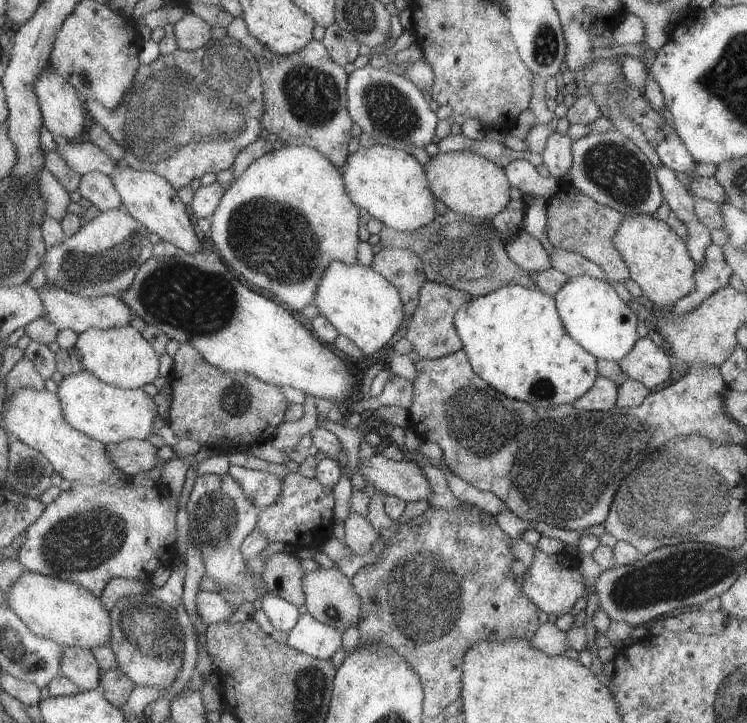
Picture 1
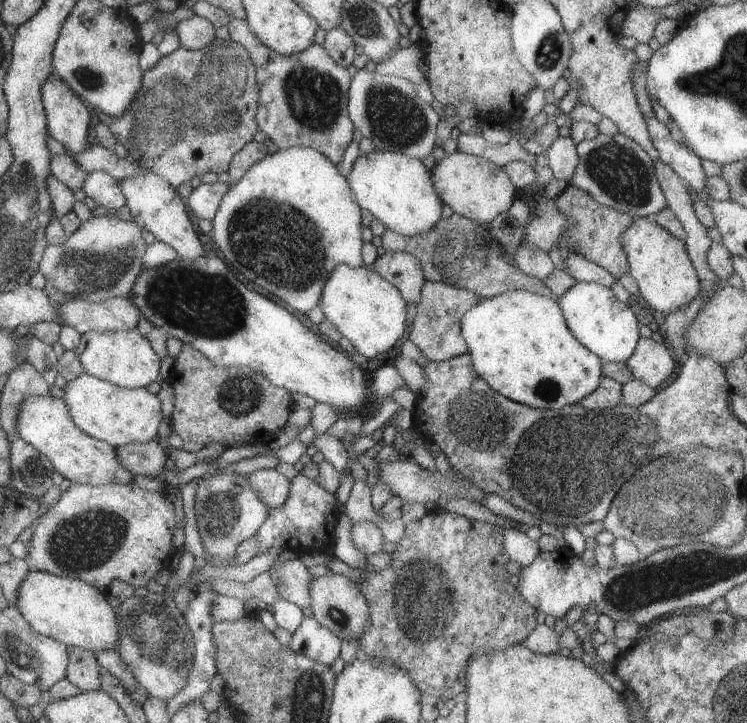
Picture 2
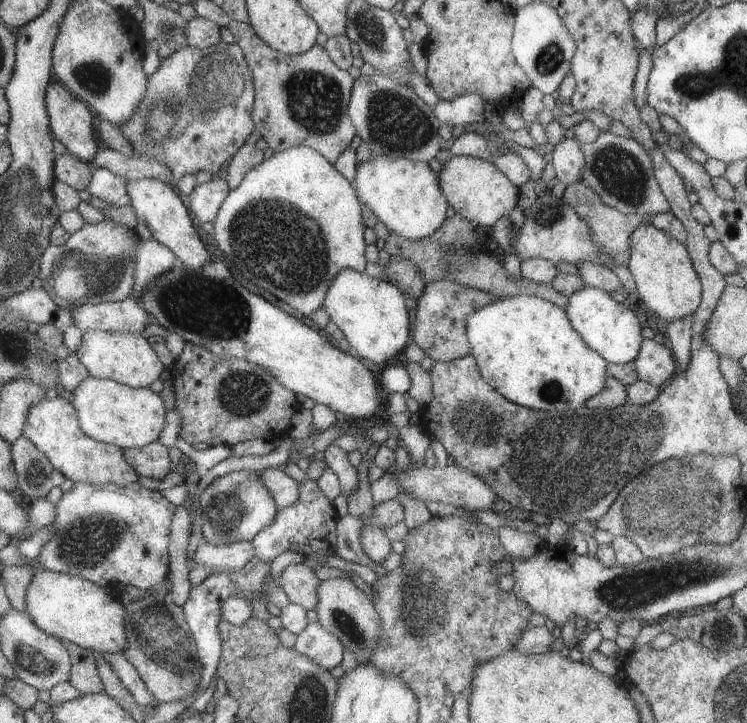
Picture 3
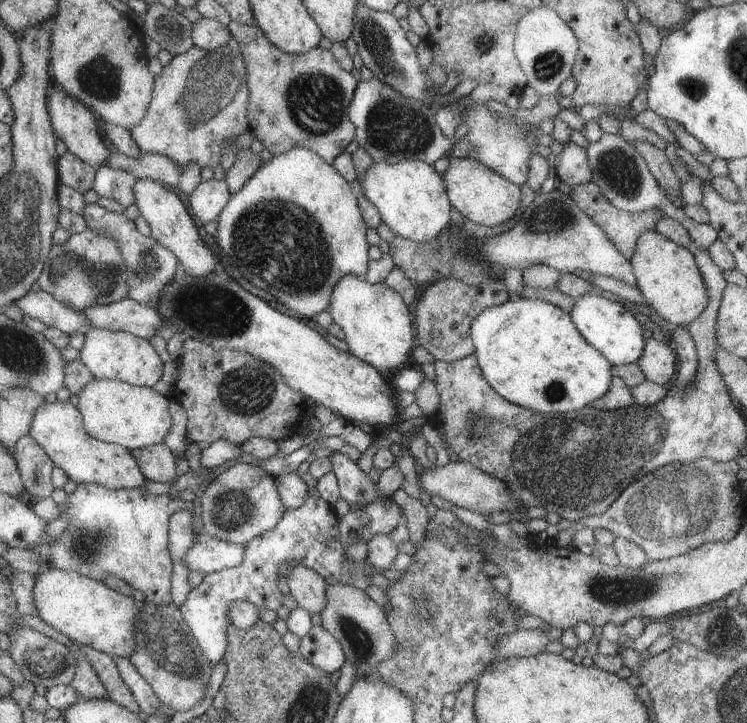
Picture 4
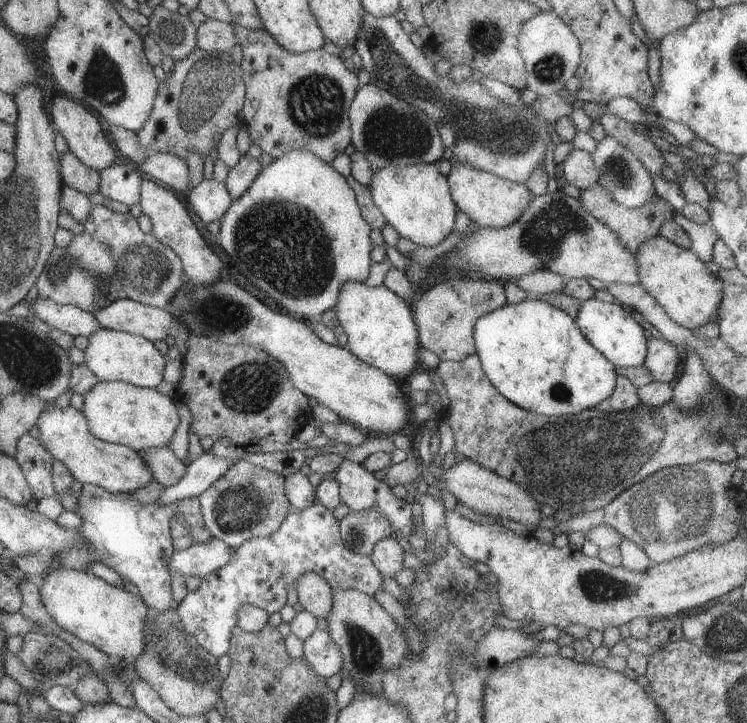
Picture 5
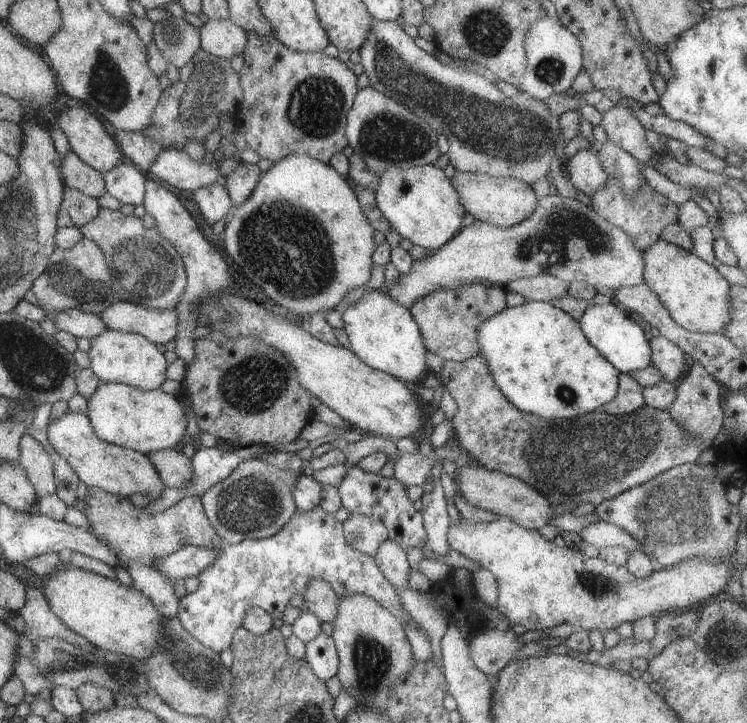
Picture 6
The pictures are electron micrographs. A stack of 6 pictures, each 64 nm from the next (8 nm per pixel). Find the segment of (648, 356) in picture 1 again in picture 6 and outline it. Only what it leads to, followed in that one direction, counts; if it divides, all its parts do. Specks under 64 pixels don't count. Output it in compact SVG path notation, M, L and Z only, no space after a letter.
M652 337L649 340L649 364L659 370L663 381L676 383L687 371L688 358L686 354L667 338Z

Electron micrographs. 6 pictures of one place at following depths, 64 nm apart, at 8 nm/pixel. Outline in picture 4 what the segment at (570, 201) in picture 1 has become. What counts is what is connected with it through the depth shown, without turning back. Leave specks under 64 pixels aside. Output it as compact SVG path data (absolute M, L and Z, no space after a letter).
M585 182L585 184L579 184L577 186L570 187L569 198L575 202L575 206L587 214L591 218L591 222L595 222L595 226L599 226L603 230L603 234L607 236L607 240L617 248L617 252L623 254L625 260L629 260L632 257L633 250L635 250L635 242L637 242L637 236L645 230L654 230L656 228L656 222L664 216L661 210L644 210L643 212L629 213L621 212L614 206L611 206L603 194L599 192L599 189L593 182Z

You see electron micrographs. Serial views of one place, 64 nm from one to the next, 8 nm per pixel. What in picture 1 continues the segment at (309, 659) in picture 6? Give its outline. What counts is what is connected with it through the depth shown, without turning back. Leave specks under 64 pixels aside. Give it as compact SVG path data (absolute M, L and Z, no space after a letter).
M307 612L299 615L295 626L287 633L287 645L313 658L329 660L341 647L341 632L315 620Z

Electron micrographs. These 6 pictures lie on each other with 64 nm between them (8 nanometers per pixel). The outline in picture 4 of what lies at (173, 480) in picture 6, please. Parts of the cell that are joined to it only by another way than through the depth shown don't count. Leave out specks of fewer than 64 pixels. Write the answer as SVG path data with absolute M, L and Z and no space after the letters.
M163 443L129 450L129 452L131 452L131 458L137 462L139 472L147 481L173 482L183 469L183 465L174 461L173 451Z

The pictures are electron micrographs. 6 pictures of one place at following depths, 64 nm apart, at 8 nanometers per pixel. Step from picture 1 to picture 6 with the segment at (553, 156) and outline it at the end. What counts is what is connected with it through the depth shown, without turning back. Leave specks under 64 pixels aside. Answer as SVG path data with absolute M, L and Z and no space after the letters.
M589 149L575 152L564 165L569 182L587 196L598 191L608 181L599 158Z

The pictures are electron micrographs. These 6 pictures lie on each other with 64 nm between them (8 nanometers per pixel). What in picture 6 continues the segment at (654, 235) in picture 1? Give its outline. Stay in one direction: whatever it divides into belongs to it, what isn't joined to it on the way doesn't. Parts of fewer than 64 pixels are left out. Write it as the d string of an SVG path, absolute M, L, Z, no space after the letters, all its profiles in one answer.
M659 238L641 252L643 254L643 283L663 304L668 315L681 328L695 333L719 333L731 320L729 312L729 286L717 269L703 262L692 251L680 249Z

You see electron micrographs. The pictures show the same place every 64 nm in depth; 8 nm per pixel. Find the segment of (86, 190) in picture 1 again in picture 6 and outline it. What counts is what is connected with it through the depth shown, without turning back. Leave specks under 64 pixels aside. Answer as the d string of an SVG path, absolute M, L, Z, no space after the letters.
M119 162L102 177L105 192L121 205L135 206L143 202L145 175L131 162Z

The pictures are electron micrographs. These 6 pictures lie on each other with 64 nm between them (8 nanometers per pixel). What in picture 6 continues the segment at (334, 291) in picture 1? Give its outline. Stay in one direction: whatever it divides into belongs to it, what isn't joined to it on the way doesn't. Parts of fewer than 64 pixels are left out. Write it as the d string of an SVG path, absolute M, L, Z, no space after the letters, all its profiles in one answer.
M361 286L353 288L350 297L343 296L339 309L342 329L348 336L349 349L367 366L385 372L413 388L421 378L429 374L425 364L423 339L410 309L393 302L391 296L380 289L367 290Z

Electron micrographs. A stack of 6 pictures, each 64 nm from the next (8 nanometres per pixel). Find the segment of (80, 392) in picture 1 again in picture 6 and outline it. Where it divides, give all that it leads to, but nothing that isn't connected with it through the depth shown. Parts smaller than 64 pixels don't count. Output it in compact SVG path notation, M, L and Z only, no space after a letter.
M100 383L87 398L86 409L97 438L144 455L155 450L172 449L186 434L186 415L179 398L160 389L141 390L123 383Z

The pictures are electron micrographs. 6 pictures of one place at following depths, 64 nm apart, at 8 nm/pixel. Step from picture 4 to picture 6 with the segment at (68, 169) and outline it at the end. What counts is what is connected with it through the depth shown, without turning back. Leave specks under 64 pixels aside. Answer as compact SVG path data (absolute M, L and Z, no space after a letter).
M73 151L61 158L61 176L65 187L77 189L91 198L105 194L102 173L81 162Z

